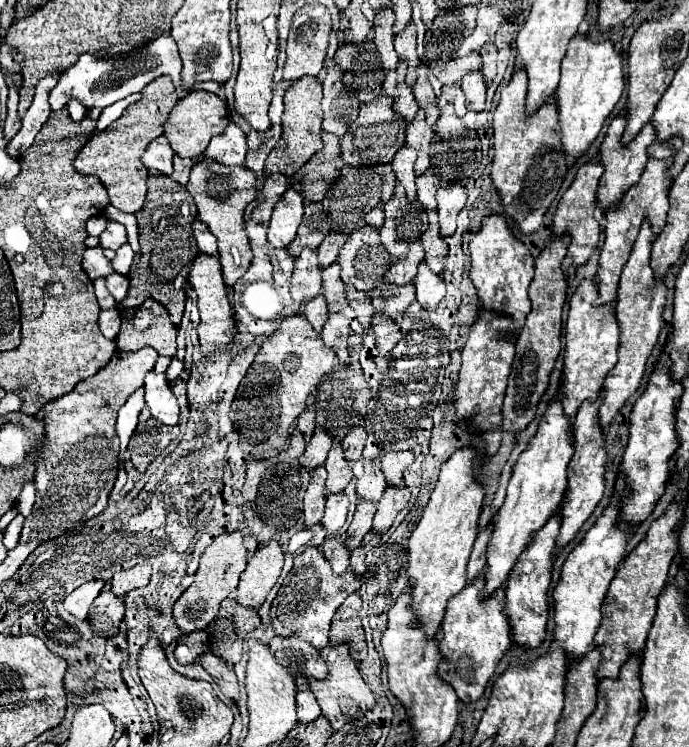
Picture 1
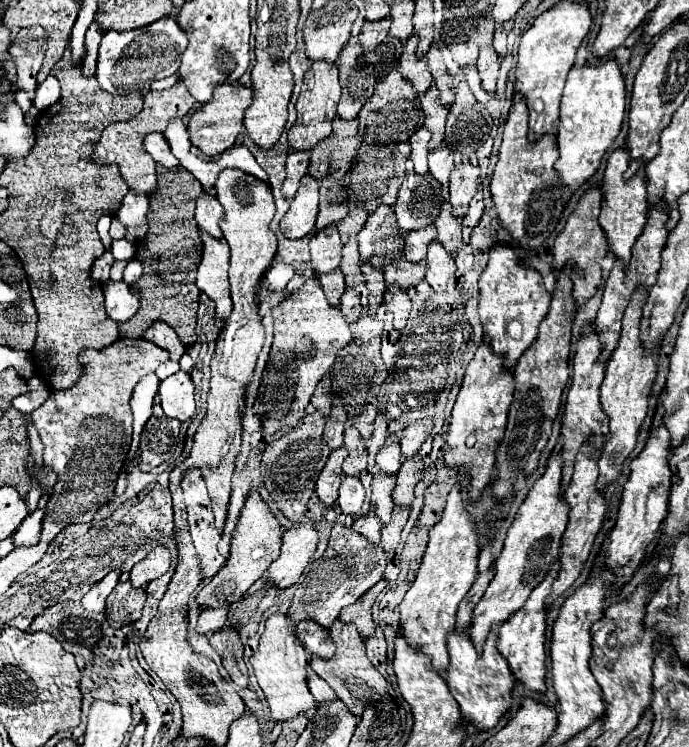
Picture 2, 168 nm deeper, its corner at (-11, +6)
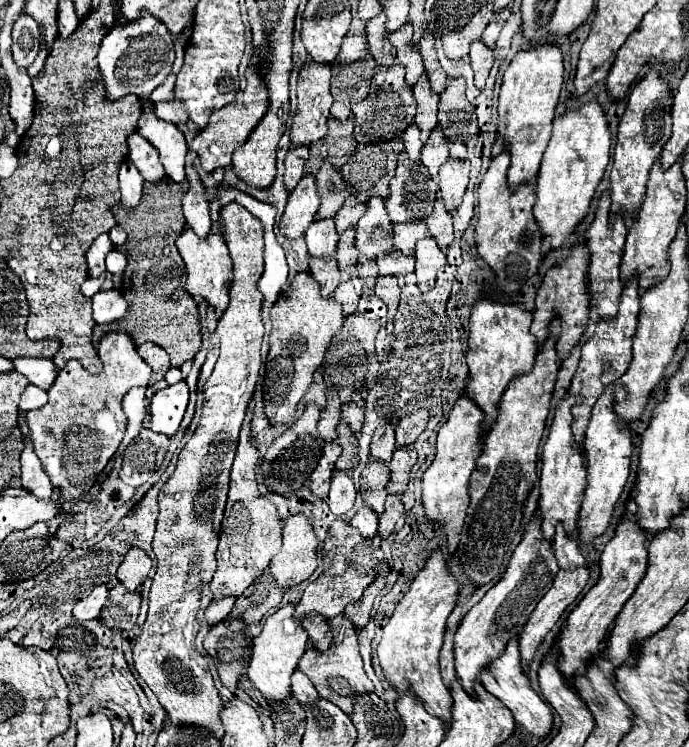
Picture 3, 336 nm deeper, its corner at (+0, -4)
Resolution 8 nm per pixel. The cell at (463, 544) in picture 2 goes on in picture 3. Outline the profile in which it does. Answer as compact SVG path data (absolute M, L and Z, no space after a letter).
M434 551L430 555L430 559L426 561L426 567L416 575L416 579L412 581L408 593L402 597L402 601L396 605L388 625L384 627L384 633L382 633L382 639L378 643L378 659L380 659L380 665L382 665L382 671L384 671L384 677L386 681L398 691L398 693L414 693L422 703L424 703L424 709L442 719L444 727L448 729L450 723L452 723L452 697L450 697L450 691L446 689L446 685L442 683L440 679L440 667L438 667L438 655L440 655L440 649L442 649L442 637L444 637L444 629L446 629L446 619L448 615L452 613L454 605L456 605L456 599L458 599L458 583L456 579L448 573L448 563L444 559L444 555L440 551Z

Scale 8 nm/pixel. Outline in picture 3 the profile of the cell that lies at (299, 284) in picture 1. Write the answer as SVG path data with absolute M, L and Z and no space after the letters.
M320 219L314 221L306 229L306 243L308 243L308 253L314 257L334 257L336 253L336 243L338 243L338 231L334 225L334 219Z

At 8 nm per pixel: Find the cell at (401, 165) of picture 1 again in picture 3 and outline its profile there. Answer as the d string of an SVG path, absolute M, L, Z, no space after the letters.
M416 123L408 125L408 129L404 131L402 139L404 139L404 147L406 147L408 157L412 161L418 161L420 159L420 151L422 151L422 141L420 141L420 129L416 127Z

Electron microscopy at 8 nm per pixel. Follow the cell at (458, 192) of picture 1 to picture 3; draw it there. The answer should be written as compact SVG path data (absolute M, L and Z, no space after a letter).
M448 159L440 167L440 173L438 173L440 191L446 203L446 209L450 213L454 213L462 203L462 197L468 185L468 171L470 171L470 163L464 159Z

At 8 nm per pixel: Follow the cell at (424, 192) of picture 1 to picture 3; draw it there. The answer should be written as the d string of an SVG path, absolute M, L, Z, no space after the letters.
M438 129L428 137L428 141L422 147L422 163L428 169L434 169L434 165L430 167L430 163L438 163L436 167L440 167L446 159L448 159L448 139L444 137L444 133L440 133Z

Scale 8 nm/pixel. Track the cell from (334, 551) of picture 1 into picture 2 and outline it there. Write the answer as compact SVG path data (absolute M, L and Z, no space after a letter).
M367 513L363 517L357 517L353 523L353 529L361 535L367 537L367 541L371 541L373 545L381 543L381 523L377 521L377 517L373 513Z

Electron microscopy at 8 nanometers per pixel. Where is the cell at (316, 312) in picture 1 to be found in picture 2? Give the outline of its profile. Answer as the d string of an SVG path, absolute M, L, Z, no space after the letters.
M335 269L333 273L327 273L327 275L319 275L319 281L321 281L321 287L325 291L325 297L327 301L331 301L331 305L339 305L339 299L345 291L345 281L343 281L343 273L339 269Z

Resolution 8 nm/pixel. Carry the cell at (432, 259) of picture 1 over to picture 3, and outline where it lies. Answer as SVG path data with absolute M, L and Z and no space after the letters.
M442 199L434 201L434 211L432 215L426 219L432 237L438 241L440 247L448 247L454 241L454 233L452 233L452 217L444 207Z

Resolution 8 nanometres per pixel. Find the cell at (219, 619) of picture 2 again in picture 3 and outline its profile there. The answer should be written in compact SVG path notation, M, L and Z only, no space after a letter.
M222 597L222 599L212 601L212 603L208 605L208 609L206 609L206 619L208 619L208 623L210 623L210 625L216 625L216 623L220 623L222 619L226 619L226 615L232 611L234 603L236 603L236 597Z

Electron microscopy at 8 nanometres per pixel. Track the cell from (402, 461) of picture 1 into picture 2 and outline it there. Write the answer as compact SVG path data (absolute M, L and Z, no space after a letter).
M423 419L417 421L413 425L409 425L403 433L401 433L401 453L403 457L409 457L411 453L417 453L421 449L421 445L425 443L425 439L429 437L433 429L433 419Z

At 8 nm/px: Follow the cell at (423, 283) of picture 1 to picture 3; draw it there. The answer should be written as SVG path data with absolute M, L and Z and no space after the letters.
M424 237L416 243L416 275L418 275L418 287L422 291L434 287L436 273L444 263L446 263L446 255L438 247L436 239Z

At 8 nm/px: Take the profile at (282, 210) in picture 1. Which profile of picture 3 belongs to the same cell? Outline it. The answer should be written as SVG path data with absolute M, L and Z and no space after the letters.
M304 175L302 181L296 185L296 189L288 197L288 205L280 219L280 233L288 239L302 237L304 231L314 221L318 203L320 203L320 197L316 187L316 177Z

